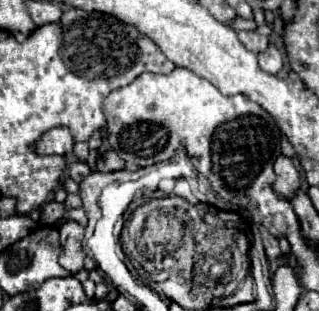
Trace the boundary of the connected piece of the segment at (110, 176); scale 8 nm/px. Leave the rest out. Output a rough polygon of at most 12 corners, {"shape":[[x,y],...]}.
{"shape":[[90,172],[78,194],[88,216],[86,238],[102,218],[98,198],[110,182],[138,180],[136,172]]}

